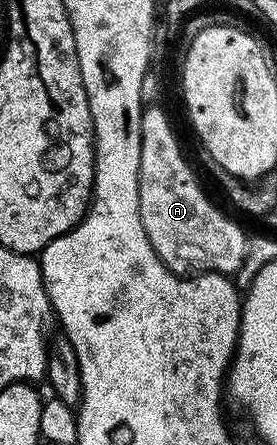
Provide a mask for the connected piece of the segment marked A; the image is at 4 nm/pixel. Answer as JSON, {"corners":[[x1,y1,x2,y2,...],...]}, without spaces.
{"corners":[[152,104,145,109,140,121,142,132,142,160,140,161,140,215,142,228,146,228,146,236,158,252,162,264,175,274,191,276,194,274,226,274,235,275,243,264,246,235,240,231,236,222,231,222,210,199,204,195,202,187,196,183,184,154,180,151,180,142,172,131,172,122,160,104]]}

